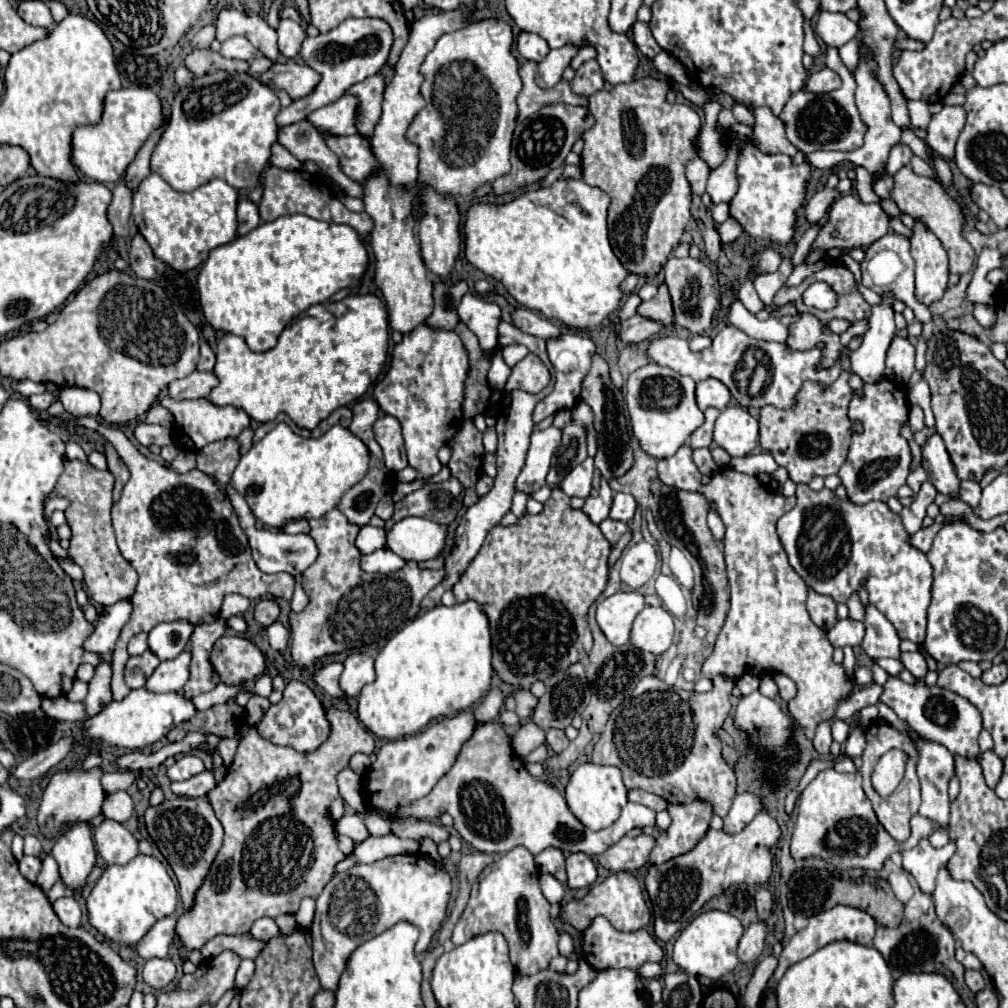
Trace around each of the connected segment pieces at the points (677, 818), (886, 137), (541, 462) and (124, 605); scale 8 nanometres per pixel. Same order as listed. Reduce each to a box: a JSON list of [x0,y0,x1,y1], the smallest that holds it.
[[650,804,712,864],[806,58,900,182],[516,426,560,494],[84,600,132,654]]

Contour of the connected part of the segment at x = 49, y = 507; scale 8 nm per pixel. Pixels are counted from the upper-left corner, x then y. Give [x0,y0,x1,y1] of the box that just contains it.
[44,496,68,516]

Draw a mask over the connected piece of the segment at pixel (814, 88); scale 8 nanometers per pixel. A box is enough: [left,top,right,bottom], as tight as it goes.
[806,68,840,94]

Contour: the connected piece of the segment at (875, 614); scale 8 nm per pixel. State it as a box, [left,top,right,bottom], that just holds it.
[862,606,900,658]

